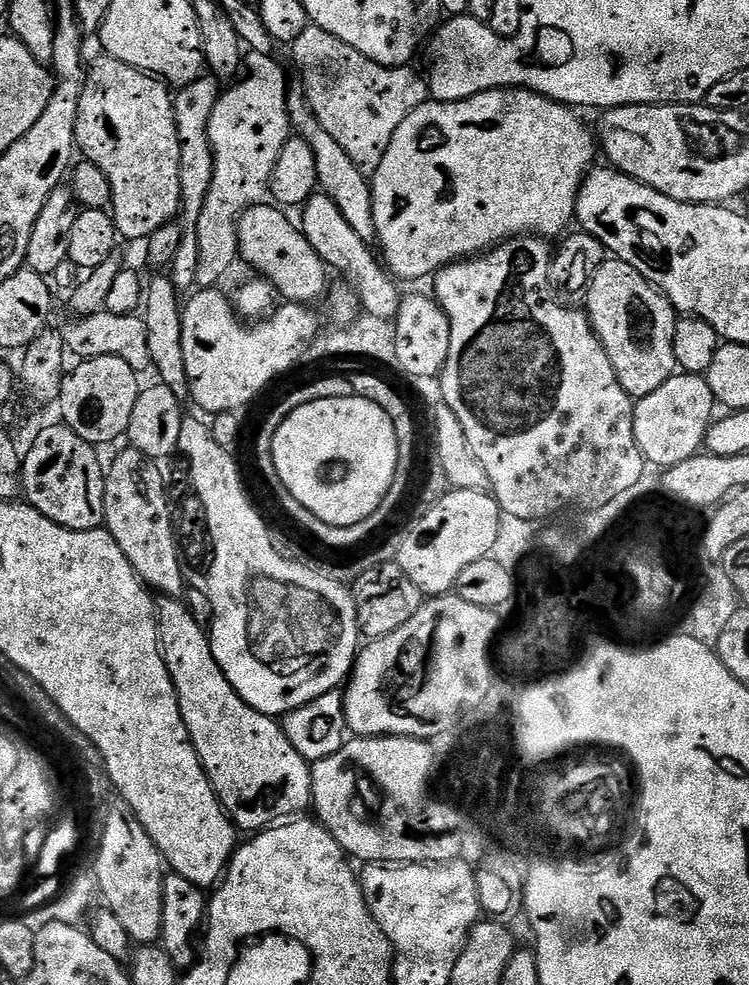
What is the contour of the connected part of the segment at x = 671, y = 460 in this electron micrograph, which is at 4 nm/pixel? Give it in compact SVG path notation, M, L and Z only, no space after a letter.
M673 373L672 377L667 379L658 390L641 397L633 405L632 417L635 441L638 442L645 461L651 467L654 465L660 467L660 470L667 470L697 455L703 447L704 436L714 418L714 408L716 408L716 401L707 377L699 373Z

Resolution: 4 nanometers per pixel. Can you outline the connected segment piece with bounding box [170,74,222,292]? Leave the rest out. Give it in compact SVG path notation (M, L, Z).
M204 74L192 83L183 85L173 97L175 106L175 128L179 135L179 186L181 196L181 212L178 221L182 228L182 239L178 252L170 265L170 277L180 292L195 287L198 266L198 221L205 206L206 194L209 193L210 182L213 181L213 150L209 140L209 118L222 91L221 81L211 75Z

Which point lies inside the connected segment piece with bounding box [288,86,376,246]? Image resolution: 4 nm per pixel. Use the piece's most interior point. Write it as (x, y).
(350, 189)

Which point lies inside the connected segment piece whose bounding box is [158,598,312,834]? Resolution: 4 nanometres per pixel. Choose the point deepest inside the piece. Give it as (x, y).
(260, 780)

